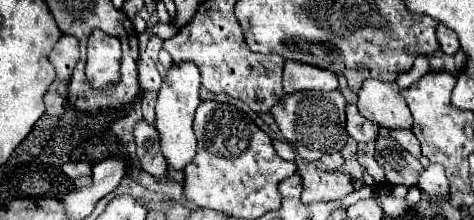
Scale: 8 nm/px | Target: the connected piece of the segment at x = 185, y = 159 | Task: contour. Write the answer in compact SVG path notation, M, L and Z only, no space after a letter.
M181 63L181 65L173 65L167 73L167 77L163 79L163 85L159 89L159 97L157 97L157 105L155 105L155 113L157 113L157 121L155 127L159 131L161 137L161 151L169 163L171 169L181 171L195 155L197 155L197 139L193 133L193 117L195 117L195 109L199 107L199 69L193 63Z

